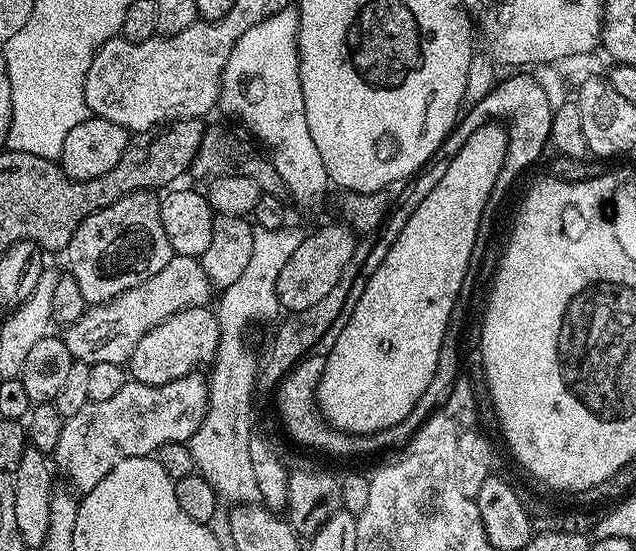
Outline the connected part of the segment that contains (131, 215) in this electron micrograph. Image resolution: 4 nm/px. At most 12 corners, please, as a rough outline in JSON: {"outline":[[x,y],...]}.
{"outline":[[154,191],[77,228],[65,255],[88,305],[165,270]]}

